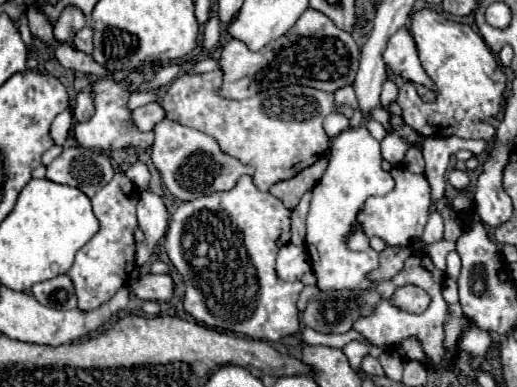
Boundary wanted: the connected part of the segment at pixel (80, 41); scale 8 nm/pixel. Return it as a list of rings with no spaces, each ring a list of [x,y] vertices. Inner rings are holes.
[[[83,27],[83,29],[75,35],[73,45],[75,45],[75,49],[91,55],[91,53],[93,53],[93,31],[91,31],[89,27]]]

